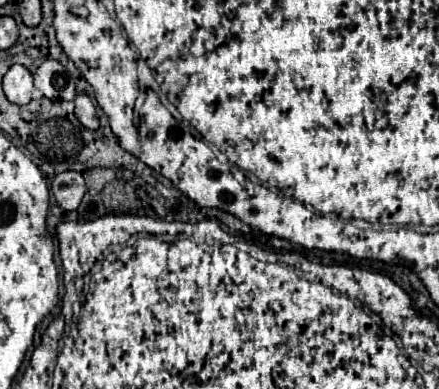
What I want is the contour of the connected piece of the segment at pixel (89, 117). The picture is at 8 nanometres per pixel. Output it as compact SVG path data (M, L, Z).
M78 95L74 99L74 103L76 103L74 113L76 113L78 121L88 129L98 129L98 117L96 117L96 109L94 109L92 99L88 95Z

